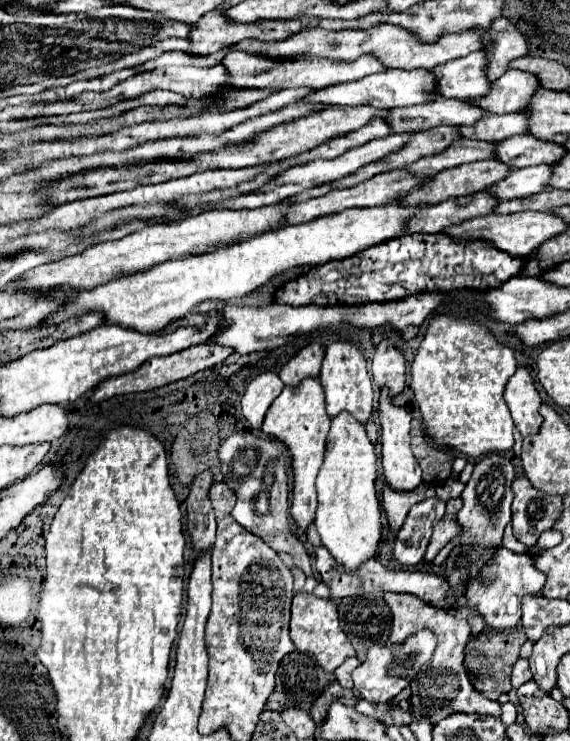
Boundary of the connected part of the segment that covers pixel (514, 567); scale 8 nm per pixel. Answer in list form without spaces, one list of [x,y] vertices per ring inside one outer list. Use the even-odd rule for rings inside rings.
[[[504,547],[502,551],[498,551],[494,559],[494,567],[486,567],[486,579],[494,579],[494,583],[490,583],[490,587],[470,587],[470,591],[466,591],[464,607],[476,611],[484,619],[486,627],[496,631],[518,627],[522,599],[526,595],[540,595],[546,583],[546,577],[538,569],[534,569],[532,555],[526,555],[526,553],[516,555]]]

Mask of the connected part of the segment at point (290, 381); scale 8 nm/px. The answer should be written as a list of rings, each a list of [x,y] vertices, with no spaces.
[[[312,343],[288,361],[288,365],[280,371],[280,379],[284,381],[284,385],[294,387],[300,385],[300,381],[306,377],[318,377],[322,359],[324,359],[324,349]]]

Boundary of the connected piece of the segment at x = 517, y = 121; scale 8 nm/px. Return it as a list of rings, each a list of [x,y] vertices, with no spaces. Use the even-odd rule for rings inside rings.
[[[510,113],[510,115],[484,115],[474,125],[458,127],[458,135],[466,139],[478,141],[498,141],[510,135],[526,133],[526,113]]]

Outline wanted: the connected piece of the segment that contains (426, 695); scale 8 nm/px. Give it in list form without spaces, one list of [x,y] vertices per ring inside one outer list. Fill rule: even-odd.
[[[386,593],[384,601],[394,613],[392,621],[392,633],[390,643],[404,643],[408,635],[418,633],[420,629],[430,629],[436,635],[436,651],[426,663],[428,669],[424,669],[424,679],[412,679],[410,683],[410,709],[420,717],[428,717],[432,725],[436,725],[440,719],[454,715],[454,713],[480,713],[480,715],[494,715],[500,717],[500,703],[494,703],[486,697],[482,697],[478,691],[474,691],[468,673],[462,665],[464,661],[464,647],[470,639],[470,627],[468,623],[456,619],[456,613],[442,611],[428,607],[414,595],[398,595],[398,593]]]

